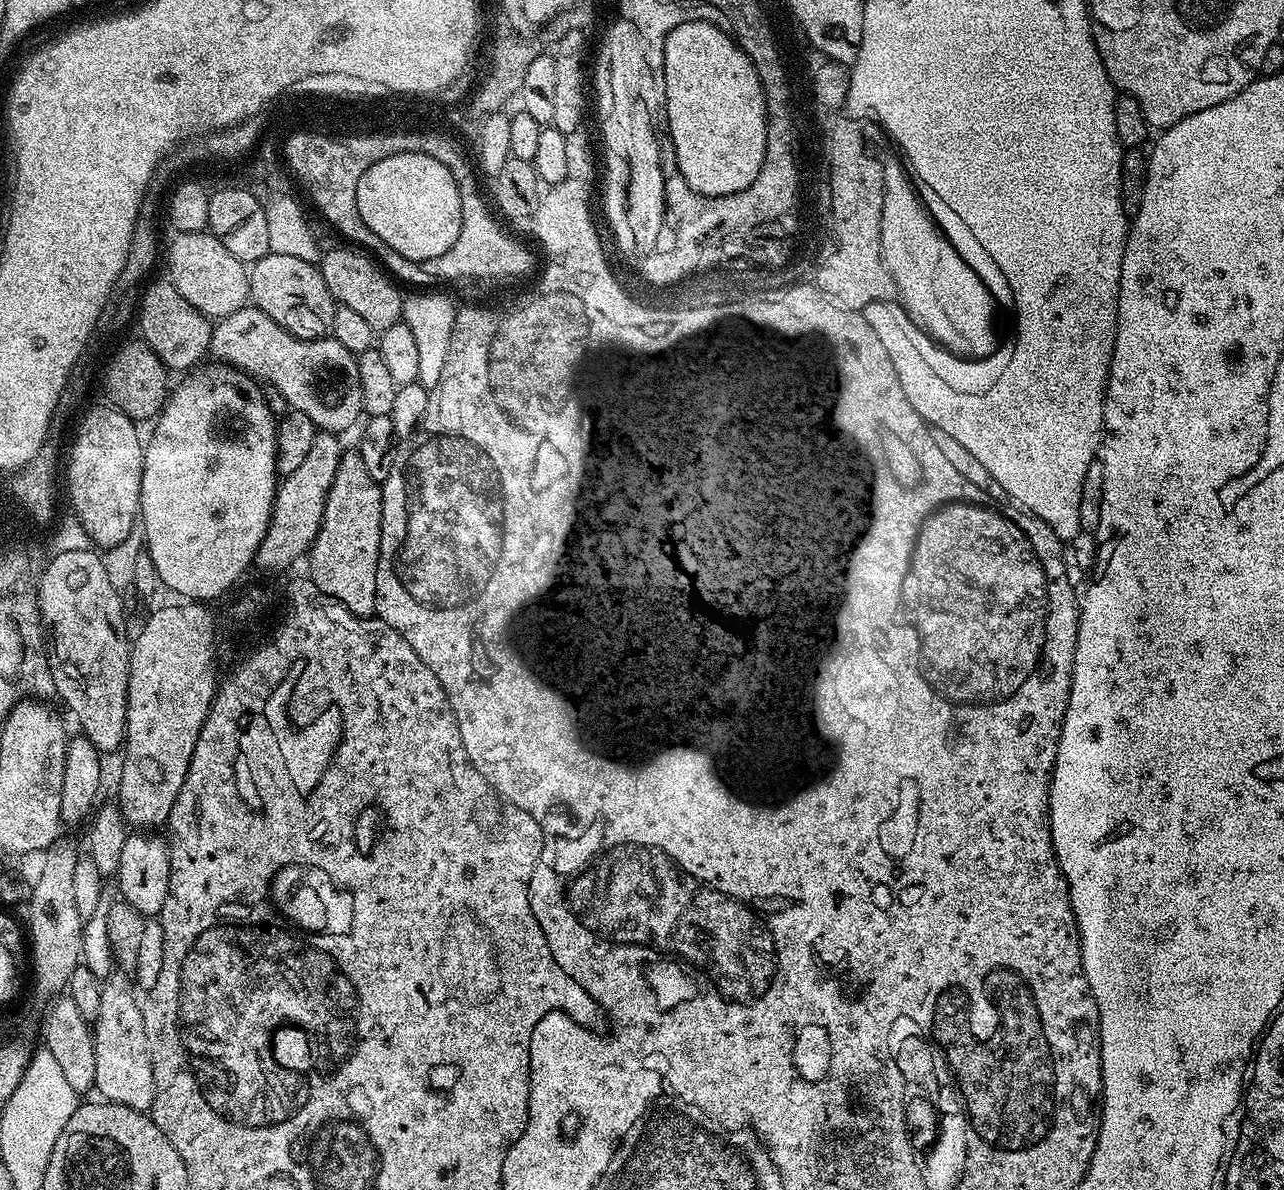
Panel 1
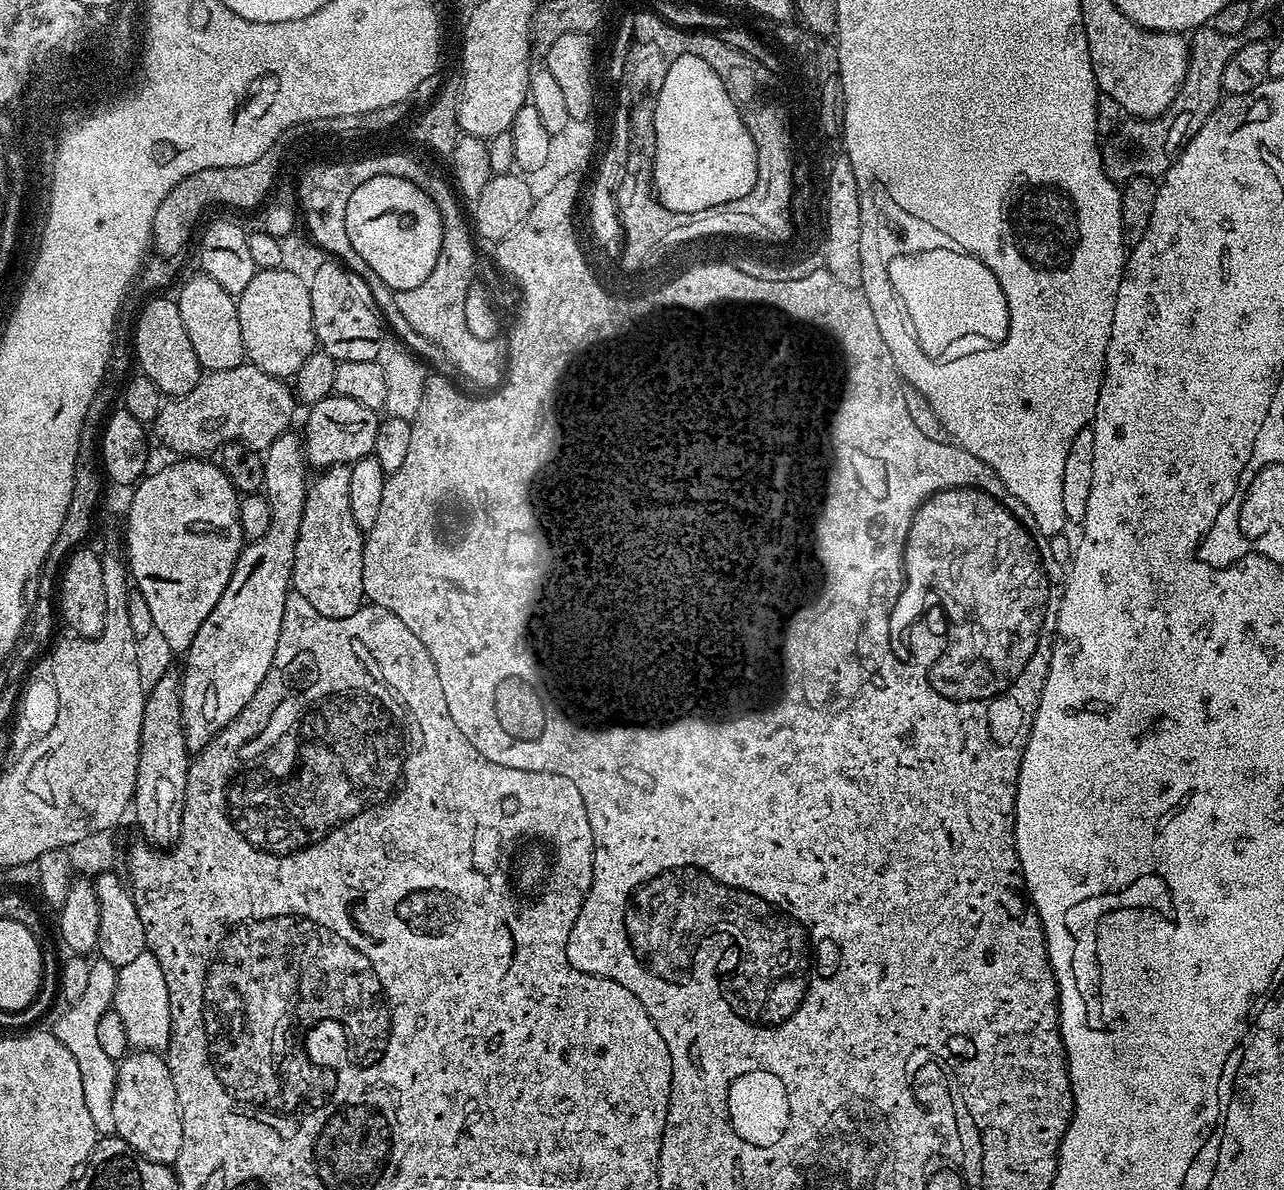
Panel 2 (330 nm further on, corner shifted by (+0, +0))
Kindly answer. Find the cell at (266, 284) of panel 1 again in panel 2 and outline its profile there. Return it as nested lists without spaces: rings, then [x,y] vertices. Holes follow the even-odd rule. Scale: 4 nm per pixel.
[[[281,267],[259,269],[250,278],[246,290],[238,293],[236,309],[247,363],[260,367],[266,374],[295,377],[309,354],[317,351],[310,290],[298,274],[290,274]]]

